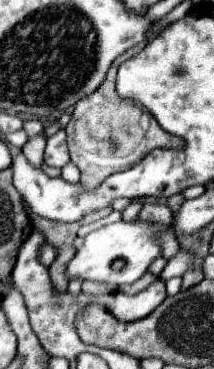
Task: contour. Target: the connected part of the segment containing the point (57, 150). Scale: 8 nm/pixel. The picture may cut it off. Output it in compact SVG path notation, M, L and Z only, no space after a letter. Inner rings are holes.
M59 130L55 136L47 138L45 164L53 168L63 168L67 162L69 162L69 152L65 144L65 130Z

